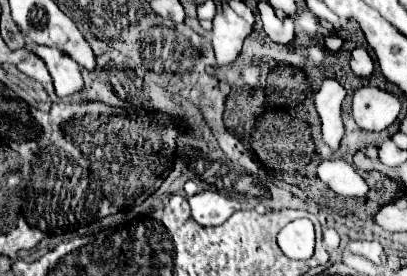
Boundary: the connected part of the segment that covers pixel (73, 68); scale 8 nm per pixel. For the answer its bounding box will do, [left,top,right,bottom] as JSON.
[35,46,83,98]

